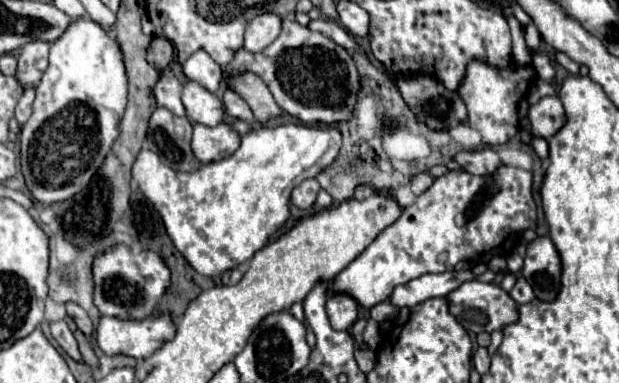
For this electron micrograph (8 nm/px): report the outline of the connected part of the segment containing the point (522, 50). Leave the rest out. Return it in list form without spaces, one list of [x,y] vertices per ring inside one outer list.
[[[508,17],[508,25],[512,29],[512,57],[514,57],[514,63],[518,63],[518,65],[530,65],[532,63],[532,53],[526,47],[524,31],[522,31],[520,23],[514,17]]]

